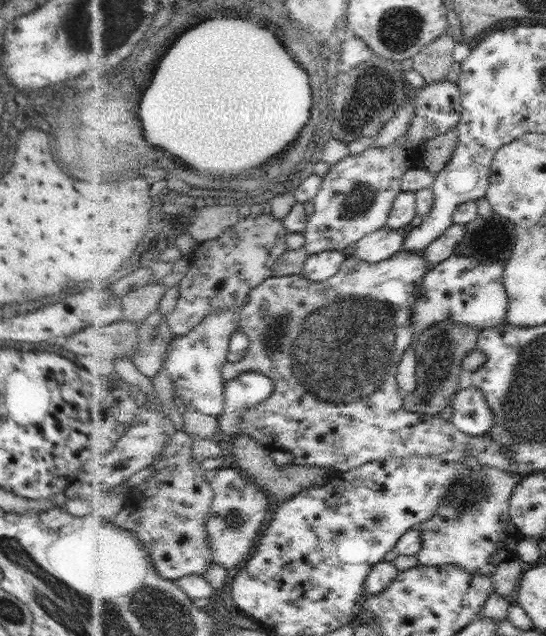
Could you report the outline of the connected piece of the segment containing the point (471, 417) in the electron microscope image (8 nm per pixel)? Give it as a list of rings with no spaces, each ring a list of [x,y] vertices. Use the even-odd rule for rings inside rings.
[[[481,388],[460,390],[453,405],[453,422],[471,436],[487,435],[497,422],[495,411]]]

